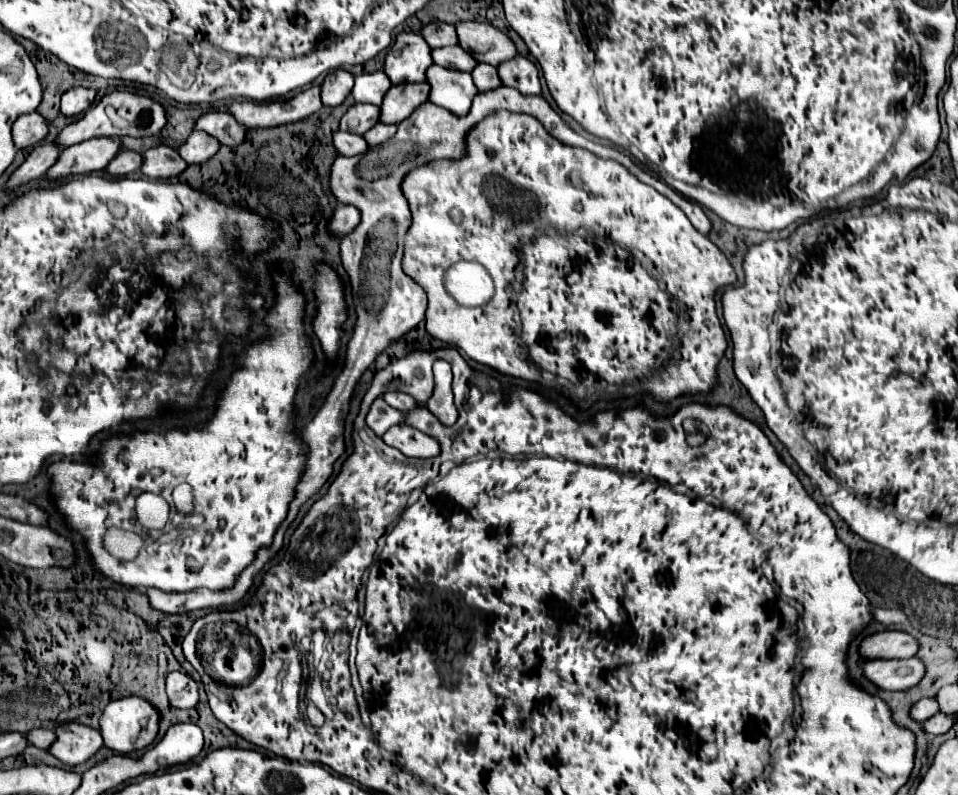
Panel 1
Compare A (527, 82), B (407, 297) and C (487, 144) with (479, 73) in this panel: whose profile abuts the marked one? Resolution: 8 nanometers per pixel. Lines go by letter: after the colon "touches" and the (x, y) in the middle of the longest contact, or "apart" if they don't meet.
A: touches (499, 76)
B: touches (491, 89)
C: apart

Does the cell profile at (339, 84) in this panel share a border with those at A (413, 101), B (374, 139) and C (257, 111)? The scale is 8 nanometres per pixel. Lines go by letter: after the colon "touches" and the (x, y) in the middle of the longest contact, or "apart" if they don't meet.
A: apart
B: apart
C: touches (321, 96)

